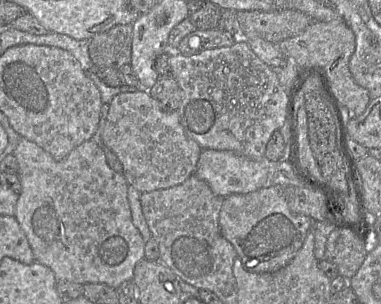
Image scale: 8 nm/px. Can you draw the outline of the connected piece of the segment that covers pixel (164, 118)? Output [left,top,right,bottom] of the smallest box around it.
[102,91,202,193]

